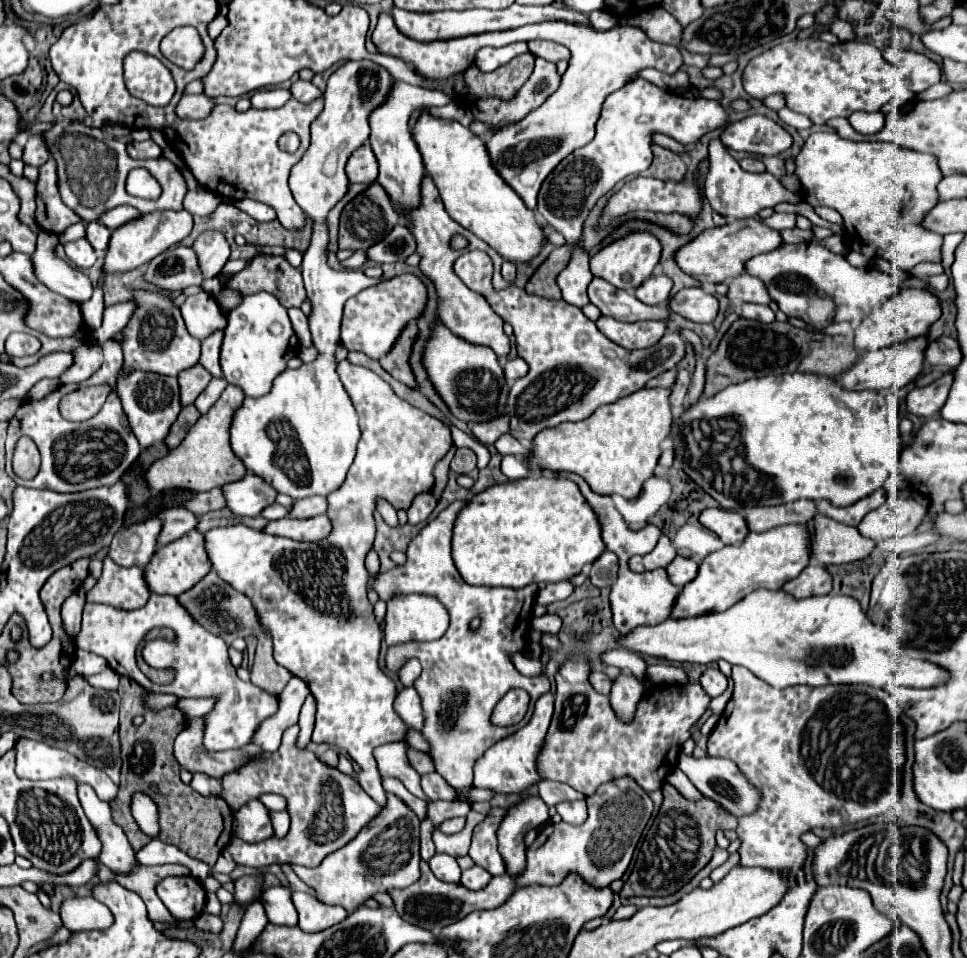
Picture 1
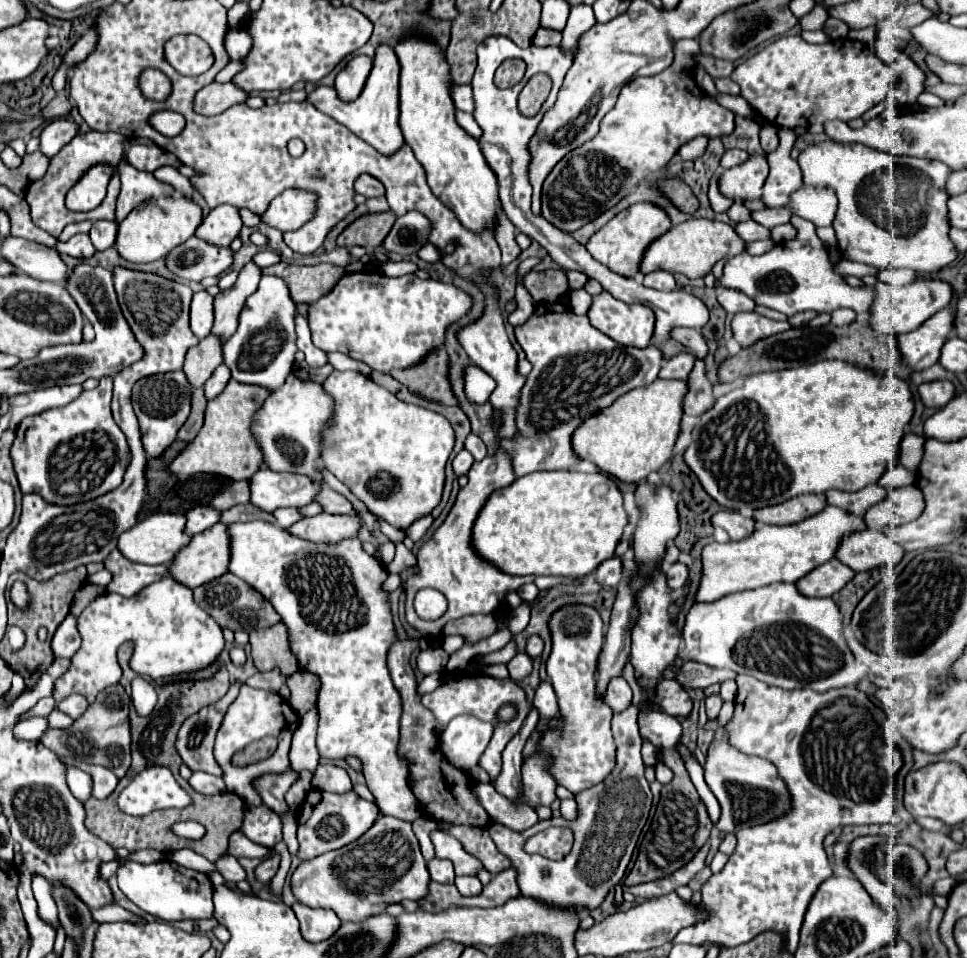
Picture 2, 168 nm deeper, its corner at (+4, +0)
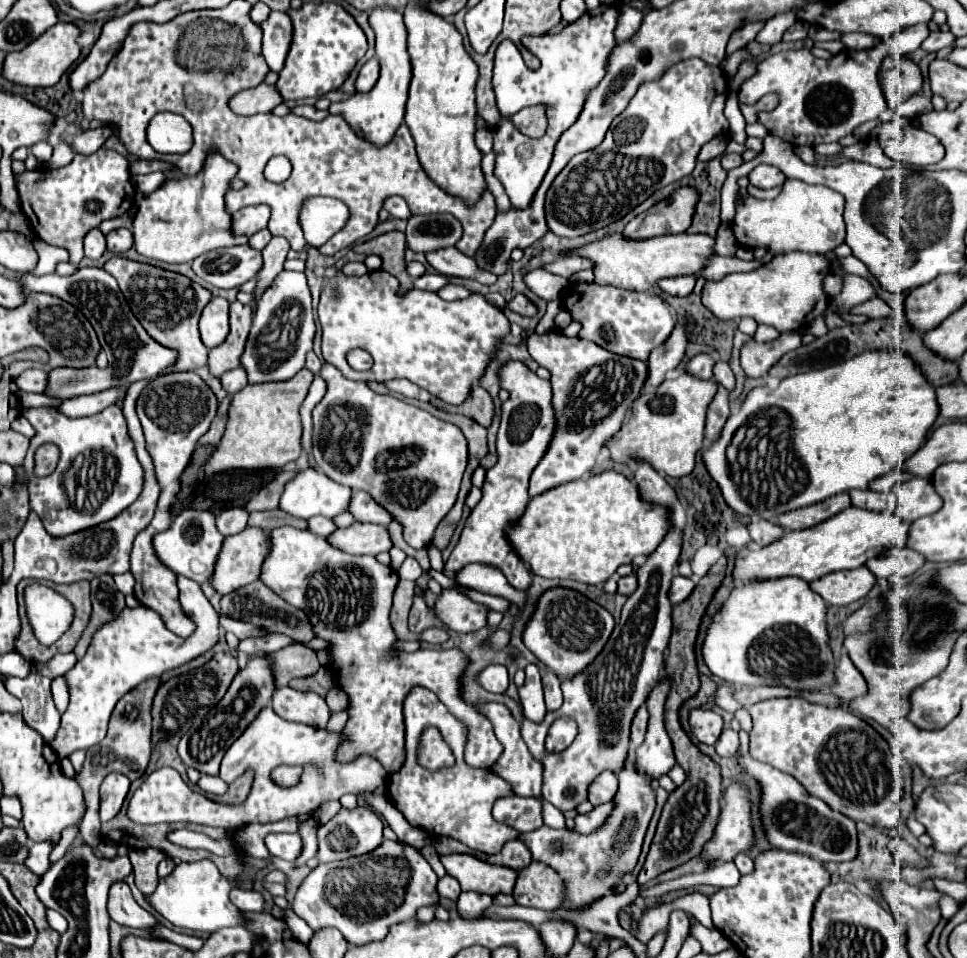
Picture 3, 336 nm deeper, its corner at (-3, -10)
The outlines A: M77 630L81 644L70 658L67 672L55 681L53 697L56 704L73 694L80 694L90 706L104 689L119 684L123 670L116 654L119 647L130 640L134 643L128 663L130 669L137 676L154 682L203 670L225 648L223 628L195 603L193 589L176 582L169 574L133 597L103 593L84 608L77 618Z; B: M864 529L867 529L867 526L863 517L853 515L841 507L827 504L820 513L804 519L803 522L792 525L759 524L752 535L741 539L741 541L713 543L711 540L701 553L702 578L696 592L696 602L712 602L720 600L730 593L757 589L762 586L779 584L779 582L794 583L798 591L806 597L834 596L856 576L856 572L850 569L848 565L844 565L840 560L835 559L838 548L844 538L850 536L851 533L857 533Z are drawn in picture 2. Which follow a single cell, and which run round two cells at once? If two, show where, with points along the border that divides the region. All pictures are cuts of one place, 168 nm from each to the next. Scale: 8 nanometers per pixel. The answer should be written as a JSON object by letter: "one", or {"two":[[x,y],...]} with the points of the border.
{"A":"one","B":{"two":[[834,558],[832,557],[819,564],[795,584]]}}

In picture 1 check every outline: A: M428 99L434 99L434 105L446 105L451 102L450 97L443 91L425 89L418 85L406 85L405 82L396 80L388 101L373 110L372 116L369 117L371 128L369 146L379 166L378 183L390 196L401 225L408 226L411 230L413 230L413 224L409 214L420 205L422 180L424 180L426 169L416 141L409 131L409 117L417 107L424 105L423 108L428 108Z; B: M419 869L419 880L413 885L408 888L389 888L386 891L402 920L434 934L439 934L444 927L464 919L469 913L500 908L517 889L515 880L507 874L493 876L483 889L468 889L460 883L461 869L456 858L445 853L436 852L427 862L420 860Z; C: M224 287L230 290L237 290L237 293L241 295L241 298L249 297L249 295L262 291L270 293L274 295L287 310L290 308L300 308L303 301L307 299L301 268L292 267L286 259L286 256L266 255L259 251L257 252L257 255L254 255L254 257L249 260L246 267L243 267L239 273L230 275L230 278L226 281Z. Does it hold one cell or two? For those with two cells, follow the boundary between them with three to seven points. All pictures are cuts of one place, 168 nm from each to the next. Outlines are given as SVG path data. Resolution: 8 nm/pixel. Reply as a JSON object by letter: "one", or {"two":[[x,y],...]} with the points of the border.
{"A":"one","B":{"two":[[427,862],[429,869],[441,880],[459,883]]},"C":"one"}

